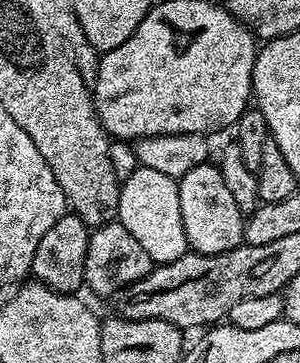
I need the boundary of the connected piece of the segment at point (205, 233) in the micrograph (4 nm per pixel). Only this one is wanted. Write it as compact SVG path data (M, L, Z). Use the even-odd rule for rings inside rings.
M212 162L195 165L177 184L179 210L183 212L183 233L187 233L190 248L198 255L218 255L242 246L246 216L235 205L235 200L223 181L220 166Z

